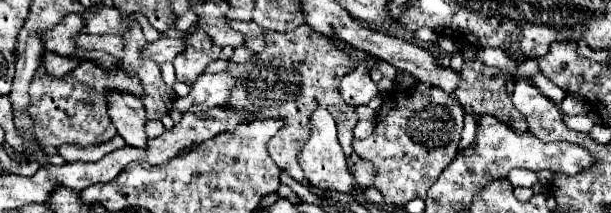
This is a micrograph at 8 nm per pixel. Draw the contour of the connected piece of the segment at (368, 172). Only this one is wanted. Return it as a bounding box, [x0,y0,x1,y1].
[226,25,376,189]

